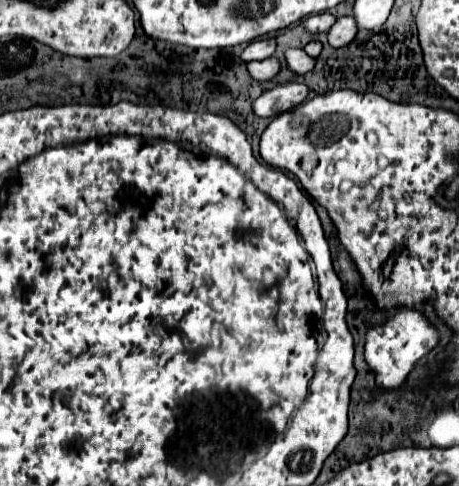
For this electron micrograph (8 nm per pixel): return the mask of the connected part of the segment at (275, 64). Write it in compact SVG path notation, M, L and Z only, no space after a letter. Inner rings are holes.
M271 56L271 58L261 60L261 62L249 62L247 68L249 68L249 74L251 74L255 80L265 82L265 80L273 80L273 78L279 74L281 64L279 64L279 60L277 60L275 56Z

